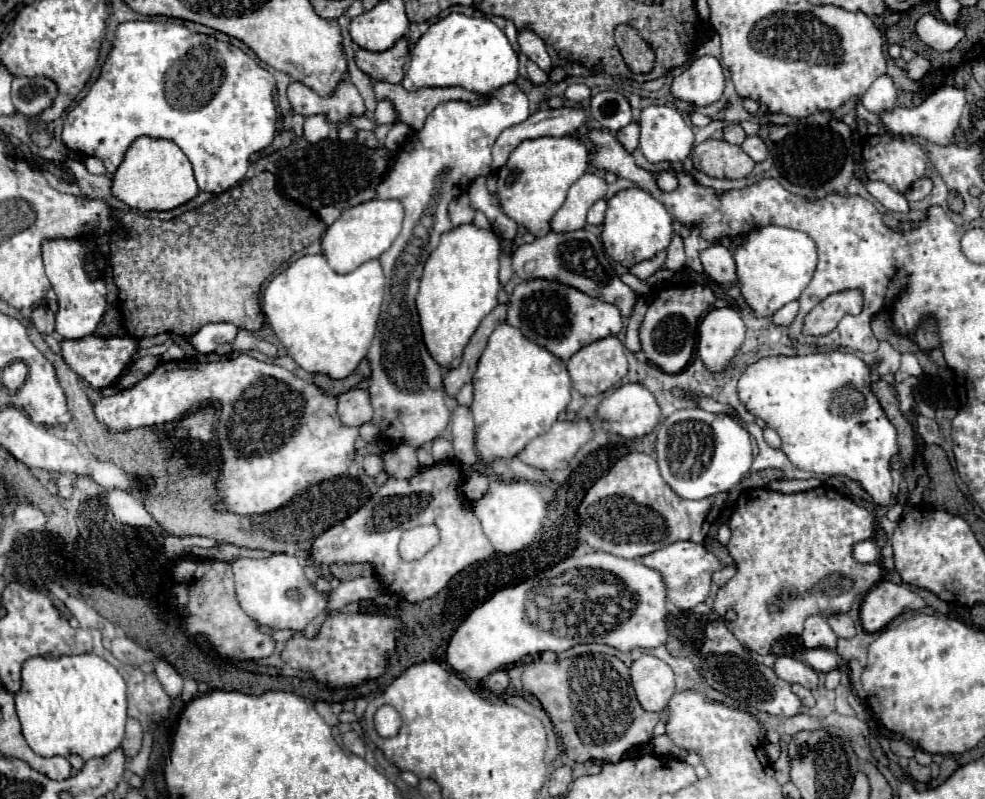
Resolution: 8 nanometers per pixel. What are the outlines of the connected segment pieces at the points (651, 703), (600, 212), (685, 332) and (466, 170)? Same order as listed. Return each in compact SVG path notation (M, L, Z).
M643 654L631 664L631 684L641 708L647 712L661 712L675 692L673 670L651 654Z
M605 198L599 200L599 202L595 202L595 204L591 206L589 214L587 214L587 224L591 224L591 226L601 226L603 220L605 220L605 210L607 210L607 200L605 200Z
M701 284L661 288L657 292L657 298L653 298L649 304L645 320L641 324L641 344L647 360L665 372L681 372L693 358L699 336L699 320L713 308L713 304L713 290Z
M517 84L493 90L485 96L483 104L465 100L443 102L429 114L425 126L403 144L389 174L377 186L377 198L395 198L405 206L403 230L379 258L387 284L375 340L367 354L373 368L369 396L375 416L371 422L391 446L407 442L417 448L441 436L449 422L443 398L443 372L423 342L415 308L419 278L427 256L439 244L439 236L445 230L453 230L447 216L449 202L467 192L471 180L491 172L491 148L499 134L525 122L529 116L527 94Z

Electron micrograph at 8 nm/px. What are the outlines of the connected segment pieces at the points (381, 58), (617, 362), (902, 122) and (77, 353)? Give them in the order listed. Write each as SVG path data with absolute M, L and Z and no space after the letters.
M401 38L393 48L385 52L369 52L369 50L357 50L355 64L359 70L363 70L373 80L385 80L391 84L399 84L403 80L403 66L409 60L409 48L407 38Z
M617 336L591 342L567 360L567 370L579 394L603 394L627 374L623 344Z
M945 86L941 90L935 90L931 96L927 96L919 106L915 108L897 108L893 114L881 114L883 124L891 134L913 134L913 136L923 136L935 144L951 144L953 142L953 132L959 126L959 118L963 114L967 100L965 100L965 90L955 88L955 86Z
M83 338L81 342L61 342L61 354L65 362L81 376L85 378L93 388L107 388L111 386L129 366L135 350L137 350L137 340L135 338Z

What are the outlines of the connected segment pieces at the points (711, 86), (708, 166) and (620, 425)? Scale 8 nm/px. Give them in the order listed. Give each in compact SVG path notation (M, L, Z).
M713 56L695 58L681 76L673 80L671 92L675 98L693 106L709 106L721 98L725 90L725 74L721 62Z
M705 140L693 148L693 166L711 178L747 178L753 172L755 162L743 152L741 146L733 146L725 140Z
M629 382L629 384L623 384L621 388L613 390L611 394L607 394L599 402L599 406L595 410L595 416L601 422L603 430L615 432L615 434L619 434L619 436L623 436L627 440L649 434L657 426L659 414L661 414L659 412L659 404L653 398L653 394L643 384L637 384L637 382Z

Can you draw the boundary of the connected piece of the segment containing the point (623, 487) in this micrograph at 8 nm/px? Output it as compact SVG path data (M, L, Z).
M631 452L623 456L603 478L585 494L579 506L579 534L595 548L621 558L639 558L679 540L701 544L709 526L719 518L729 492L703 500L685 500L677 496L661 478L657 460L649 454Z

